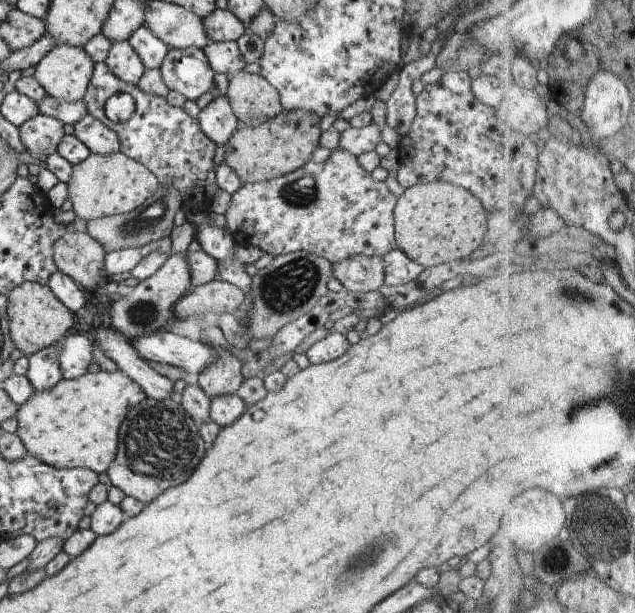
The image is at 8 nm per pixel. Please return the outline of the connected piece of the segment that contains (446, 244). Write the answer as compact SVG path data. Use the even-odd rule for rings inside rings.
M434 181L406 189L397 199L393 215L397 248L424 268L456 262L456 259L464 259L475 252L490 255L497 246L495 235L498 226L484 205L469 190L449 182Z

